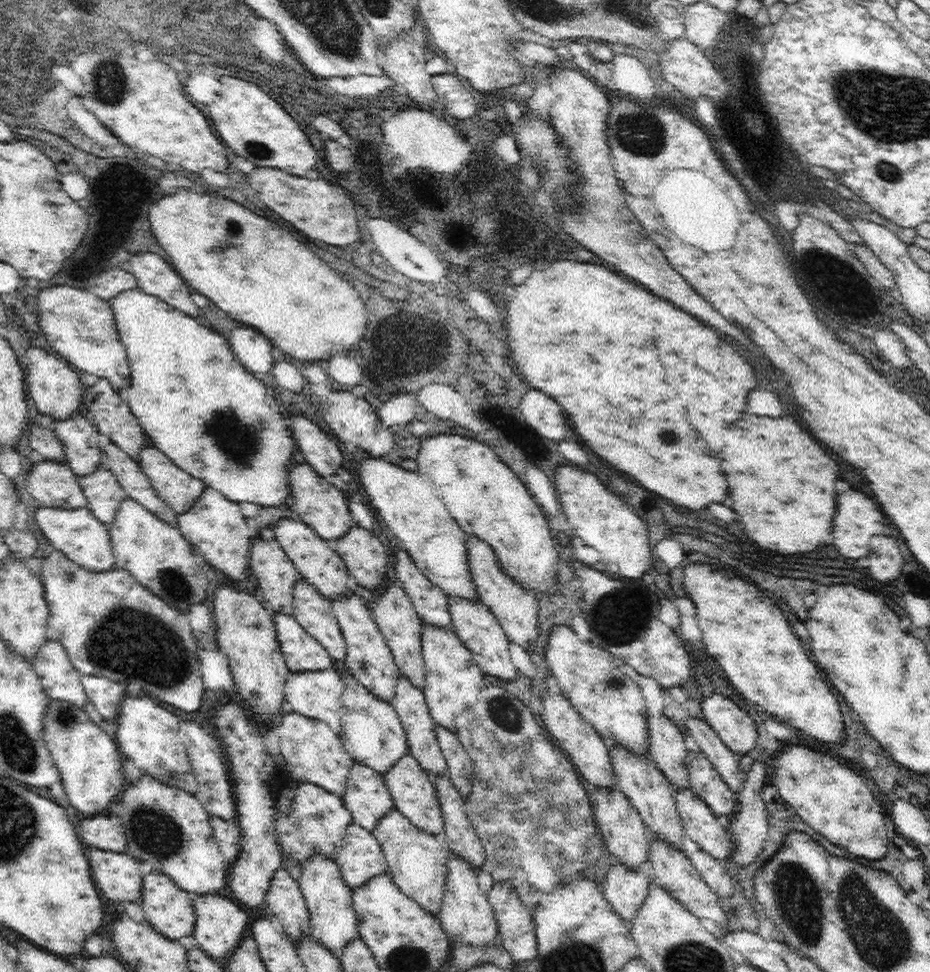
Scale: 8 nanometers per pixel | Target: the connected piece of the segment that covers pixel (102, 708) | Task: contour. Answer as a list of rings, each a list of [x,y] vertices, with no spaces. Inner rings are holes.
[[[81,675],[81,685],[100,716],[112,720],[119,714],[122,701],[126,698],[126,689],[122,684],[112,682],[102,675]]]

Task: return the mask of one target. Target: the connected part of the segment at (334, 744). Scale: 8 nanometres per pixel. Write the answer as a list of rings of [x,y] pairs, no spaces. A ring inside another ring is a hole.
[[[297,712],[283,716],[275,731],[280,739],[282,767],[290,780],[298,784],[315,784],[332,795],[344,795],[350,768],[353,768],[355,760],[346,752],[340,734],[336,734],[324,720],[311,719]]]

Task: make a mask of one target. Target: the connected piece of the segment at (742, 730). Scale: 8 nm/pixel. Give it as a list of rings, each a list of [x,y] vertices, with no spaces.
[[[714,693],[701,702],[703,718],[735,756],[744,758],[756,744],[758,732],[752,718],[730,698]]]

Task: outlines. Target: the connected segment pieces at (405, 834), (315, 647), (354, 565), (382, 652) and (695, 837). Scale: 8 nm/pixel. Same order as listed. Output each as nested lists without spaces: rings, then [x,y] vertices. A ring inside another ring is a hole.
[[[396,808],[378,824],[373,834],[383,850],[395,886],[426,913],[437,916],[446,892],[446,878],[449,876],[448,846],[440,844],[434,835],[414,827]]]
[[[274,613],[273,618],[283,659],[292,673],[333,668],[328,651],[292,615]]]
[[[354,524],[350,531],[337,539],[337,553],[342,557],[347,571],[366,590],[374,590],[384,582],[388,554],[374,530]]]
[[[347,595],[345,600],[332,601],[333,614],[338,619],[338,624],[342,629],[347,655],[343,660],[346,665],[347,674],[357,680],[363,688],[366,688],[377,696],[381,702],[391,703],[400,678],[400,671],[394,662],[391,648],[383,639],[378,625],[373,618],[372,610],[365,602],[356,595]]]
[[[689,788],[674,789],[675,801],[686,835],[704,852],[716,860],[730,861],[734,841],[728,830],[722,828],[717,817]]]

